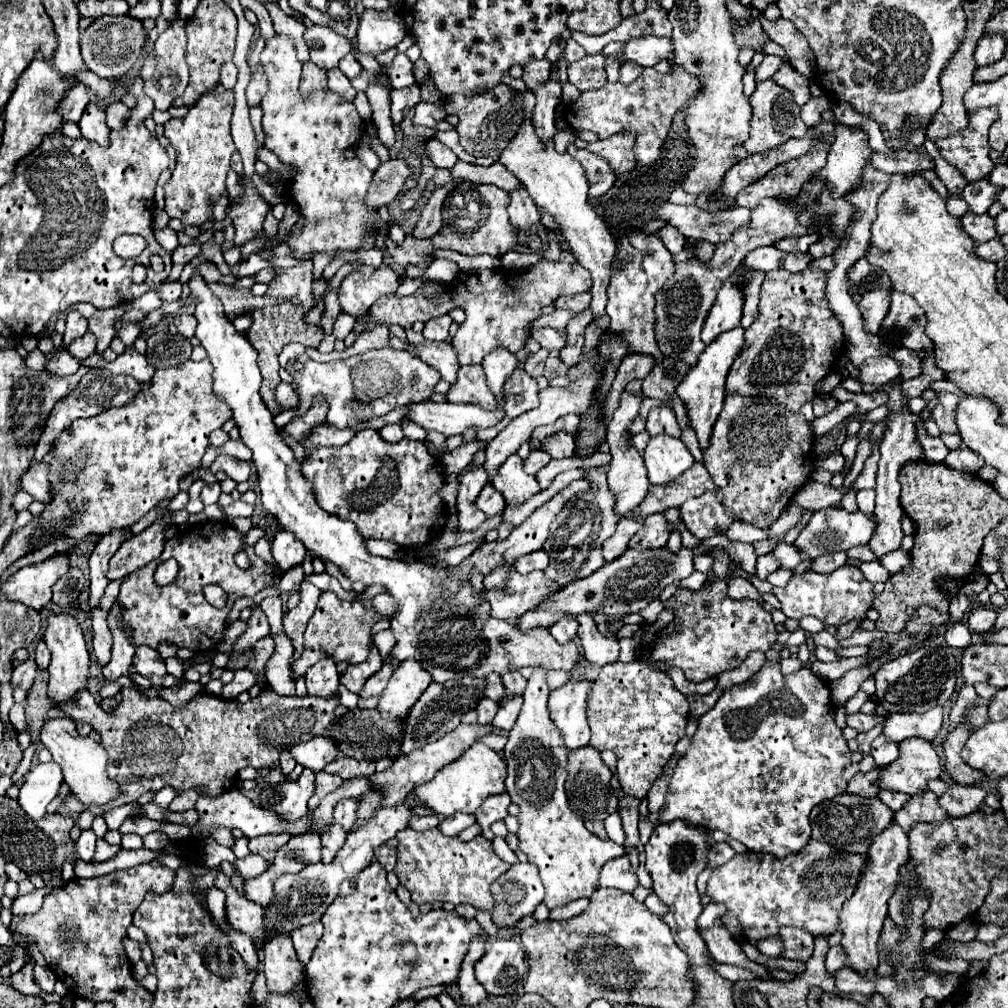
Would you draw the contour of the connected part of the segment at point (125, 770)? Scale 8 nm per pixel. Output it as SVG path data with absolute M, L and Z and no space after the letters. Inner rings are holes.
M123 688L123 700L113 712L103 712L103 708L93 700L93 694L89 690L77 692L75 703L67 702L58 708L63 710L69 718L75 718L75 722L87 722L93 726L93 730L101 736L101 744L107 750L107 776L111 780L117 780L119 784L119 796L103 806L85 806L81 800L71 794L65 802L67 812L79 814L79 812L93 812L103 814L107 810L113 810L117 806L135 802L145 792L157 792L165 786L173 786L179 794L174 798L169 809L174 812L183 812L193 809L199 796L219 796L235 786L239 770L251 766L257 770L267 770L279 766L279 754L299 742L305 742L313 736L323 736L329 728L329 724L335 718L335 708L339 706L339 696L335 700L319 700L319 696L279 696L271 688L263 688L261 694L245 704L239 700L225 700L207 692L197 694L193 700L187 702L183 708L175 708L163 698L147 698L135 688ZM205 786L205 792L199 792L197 788Z

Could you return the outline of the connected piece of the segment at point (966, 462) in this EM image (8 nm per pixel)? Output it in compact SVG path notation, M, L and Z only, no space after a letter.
M965 444L959 446L959 450L951 450L945 458L945 464L949 468L955 470L963 470L963 472L979 472L983 468L983 458L977 452L971 452L971 448L967 448Z

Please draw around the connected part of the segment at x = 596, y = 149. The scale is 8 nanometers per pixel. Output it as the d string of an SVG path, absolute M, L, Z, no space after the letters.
M625 132L625 134L615 134L611 138L605 138L605 140L589 142L587 150L607 160L607 164L611 164L613 172L619 176L635 168L635 156L631 152L631 146L633 146L633 136Z

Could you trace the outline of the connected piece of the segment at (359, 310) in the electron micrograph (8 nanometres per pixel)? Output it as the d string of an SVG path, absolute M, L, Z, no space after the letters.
M363 266L361 272L353 272L343 280L339 290L339 304L347 314L357 318L367 314L381 296L395 292L397 286L397 272L391 266Z

